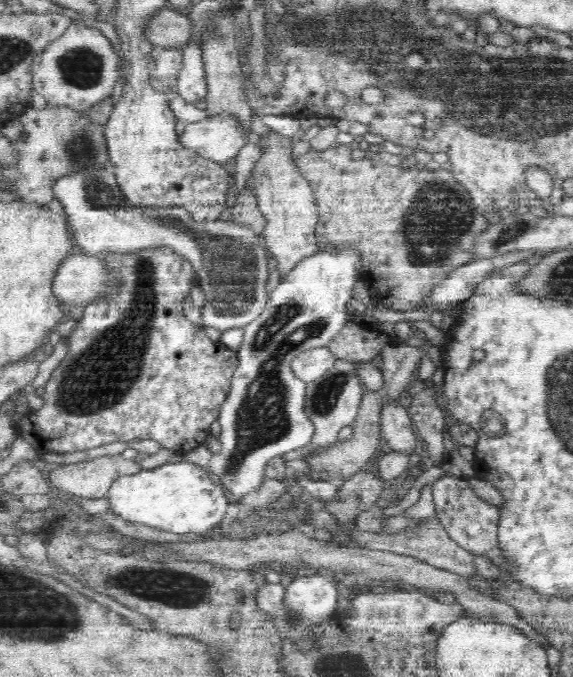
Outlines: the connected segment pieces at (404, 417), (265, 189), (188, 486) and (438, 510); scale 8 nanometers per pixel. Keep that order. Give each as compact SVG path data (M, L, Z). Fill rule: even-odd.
M396 399L383 403L381 408L381 437L386 439L388 446L394 452L410 455L416 448L415 430L407 409L400 405Z
M272 132L264 142L264 156L254 168L255 192L261 214L266 218L263 231L264 245L276 258L277 269L282 279L286 278L296 264L306 256L319 251L315 229L318 223L318 208L310 183L296 172L292 162L292 142L279 132Z
M181 459L154 469L118 475L107 493L107 506L113 514L130 522L140 522L177 535L188 532L204 534L214 529L223 521L228 504L222 488L210 478L209 471Z
M445 474L433 482L433 502L434 517L441 522L449 537L464 550L489 558L500 568L504 577L507 577L509 564L503 560L498 546L498 508L482 500L472 486L465 483L465 478L455 478L450 474Z

